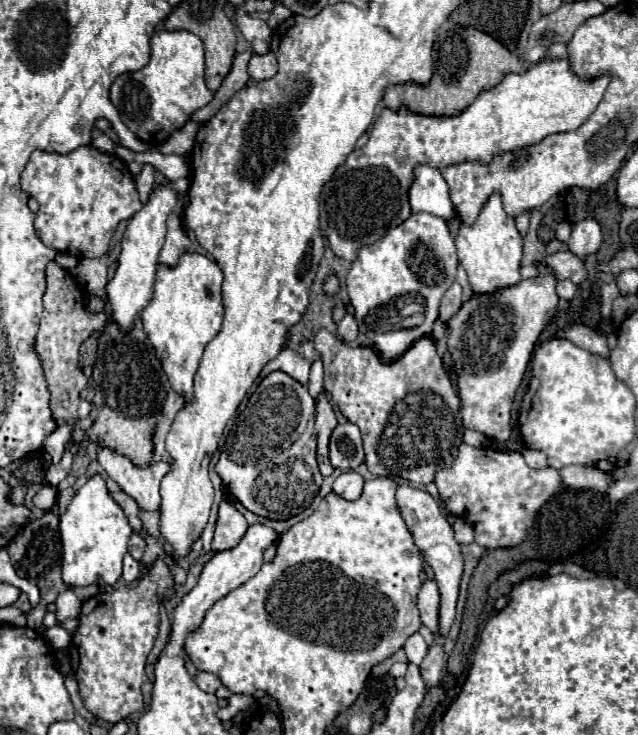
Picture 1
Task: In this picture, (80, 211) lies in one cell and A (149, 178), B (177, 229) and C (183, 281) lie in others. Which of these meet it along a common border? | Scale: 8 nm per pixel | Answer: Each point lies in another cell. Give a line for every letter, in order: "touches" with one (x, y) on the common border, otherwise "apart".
A: touches (136, 189)
B: apart
C: apart

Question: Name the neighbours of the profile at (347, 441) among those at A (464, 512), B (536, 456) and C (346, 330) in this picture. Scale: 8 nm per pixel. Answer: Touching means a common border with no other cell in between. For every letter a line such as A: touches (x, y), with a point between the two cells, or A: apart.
A: apart
B: apart
C: apart

